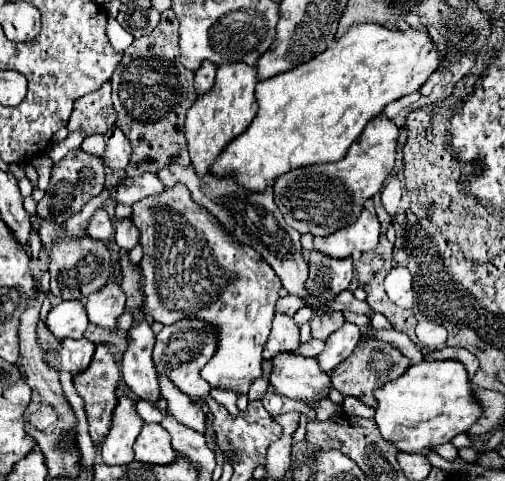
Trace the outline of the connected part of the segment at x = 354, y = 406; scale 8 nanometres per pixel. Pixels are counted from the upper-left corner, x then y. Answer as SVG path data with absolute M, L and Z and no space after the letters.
M348 396L344 399L343 412L345 415L354 415L371 419L375 414L375 408L368 407L359 399Z

